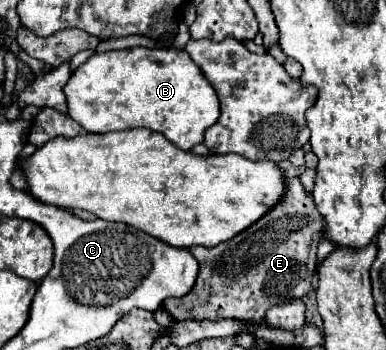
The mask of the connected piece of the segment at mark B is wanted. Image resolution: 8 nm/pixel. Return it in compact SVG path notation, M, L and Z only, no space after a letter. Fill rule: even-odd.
M131 47L121 51L107 51L91 55L69 79L65 85L69 115L89 133L109 133L133 127L147 127L151 131L163 133L169 141L173 141L183 151L191 151L195 145L203 143L205 129L217 123L219 97L203 71L193 63L187 51L183 49L147 49L147 47Z

